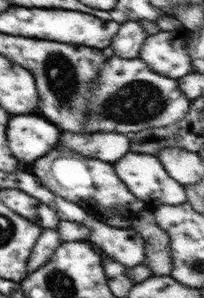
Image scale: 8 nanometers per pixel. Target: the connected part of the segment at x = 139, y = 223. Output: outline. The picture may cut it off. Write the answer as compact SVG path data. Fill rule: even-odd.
M142 213L142 217L131 223L132 228L140 233L146 244L146 259L142 264L152 270L154 276L170 276L172 273L172 256L170 256L170 238L168 233L158 226L154 213Z

